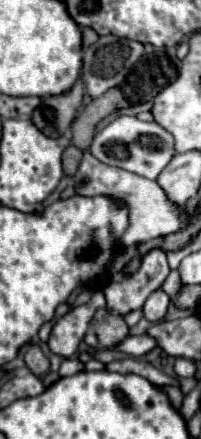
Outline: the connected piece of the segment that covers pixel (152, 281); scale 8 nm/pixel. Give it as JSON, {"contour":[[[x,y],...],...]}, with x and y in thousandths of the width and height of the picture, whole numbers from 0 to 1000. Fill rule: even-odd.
{"contour":[[[751,569],[711,592],[701,610],[612,642],[542,647],[512,670],[532,697],[592,715],[632,715],[711,697],[761,661],[781,661],[841,624],[841,601],[811,569]]]}

